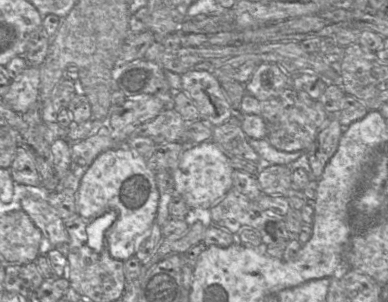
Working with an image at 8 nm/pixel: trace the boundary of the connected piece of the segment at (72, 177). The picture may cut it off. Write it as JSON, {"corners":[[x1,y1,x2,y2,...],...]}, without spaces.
{"corners":[[108,117,101,121,103,126,96,134,71,144,71,163,68,173,64,178,59,179,59,184,53,192,61,192,63,189,77,191,84,174,101,153,125,144,129,137,124,141,112,138,112,128]]}

